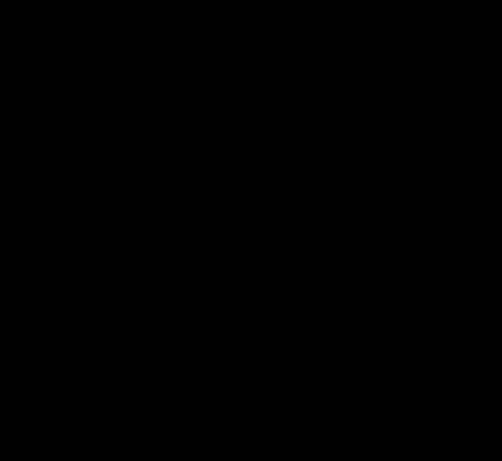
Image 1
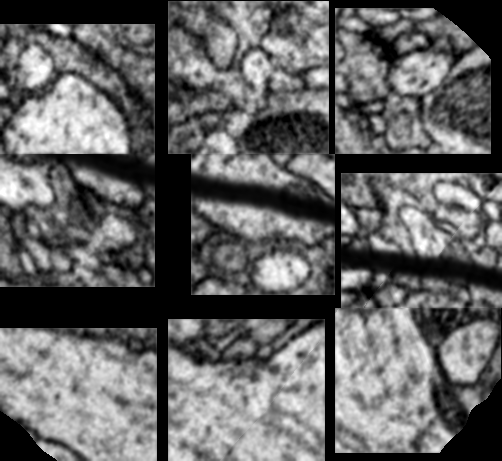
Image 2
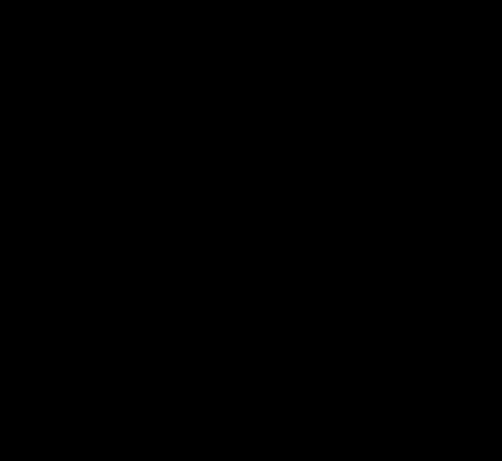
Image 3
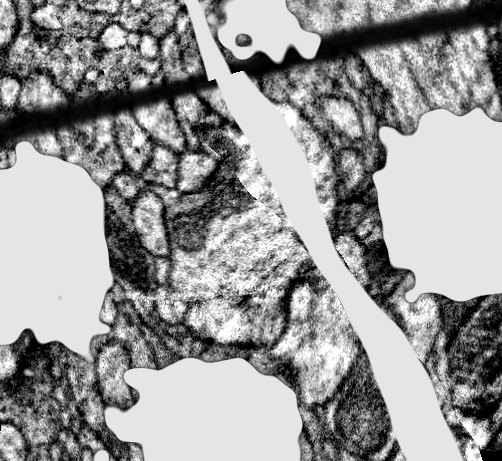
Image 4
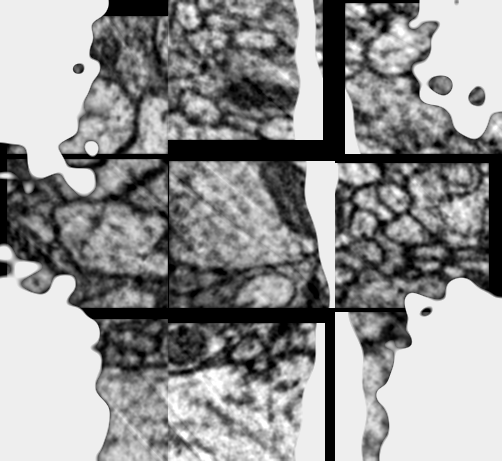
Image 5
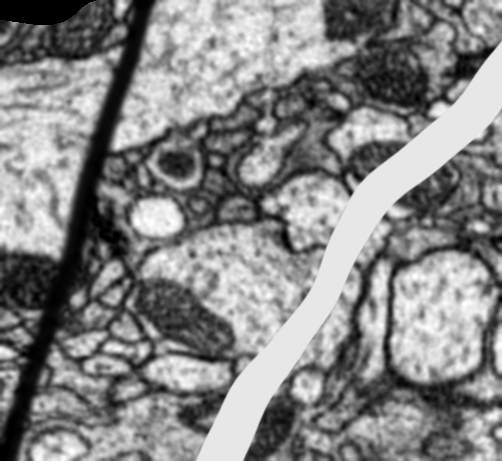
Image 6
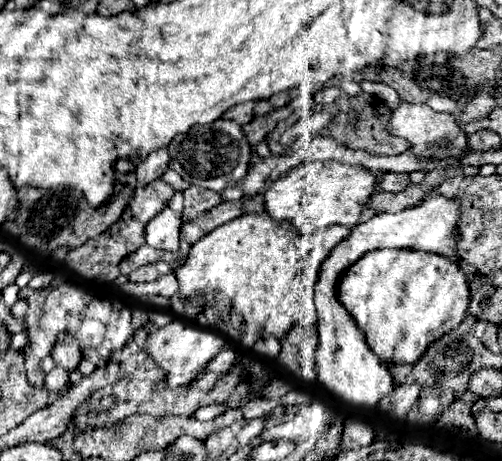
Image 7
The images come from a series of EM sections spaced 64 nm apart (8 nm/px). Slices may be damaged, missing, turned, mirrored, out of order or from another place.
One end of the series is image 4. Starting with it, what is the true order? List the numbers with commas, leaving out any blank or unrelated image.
4, 2, 6, 5, 7

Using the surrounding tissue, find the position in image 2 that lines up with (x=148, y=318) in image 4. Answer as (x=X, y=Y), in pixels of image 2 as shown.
(x=219, y=115)

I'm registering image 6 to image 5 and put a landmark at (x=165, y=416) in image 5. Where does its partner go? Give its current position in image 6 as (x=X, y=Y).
(x=147, y=85)

